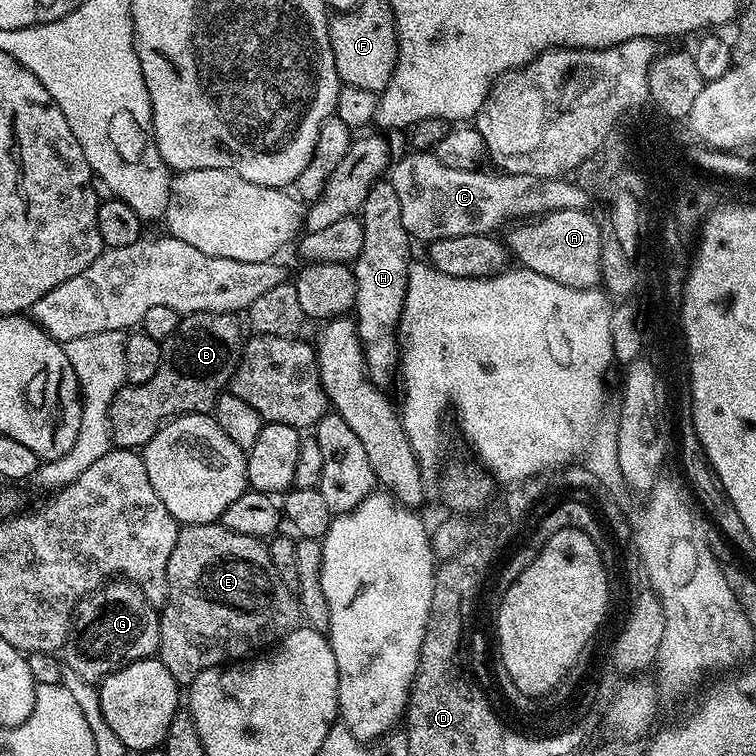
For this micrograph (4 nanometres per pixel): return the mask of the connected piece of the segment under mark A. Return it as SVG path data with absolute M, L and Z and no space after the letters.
M558 210L531 222L516 222L507 229L506 247L521 268L528 268L542 278L562 282L576 290L595 288L601 283L600 259L602 258L601 221L591 216L591 211Z

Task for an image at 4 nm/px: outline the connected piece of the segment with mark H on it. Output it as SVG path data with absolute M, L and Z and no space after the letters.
M381 178L376 181L374 186L370 186L368 197L358 219L364 228L364 237L362 238L362 250L351 265L352 273L356 279L354 319L360 335L360 345L364 348L364 361L368 363L368 375L378 386L384 386L387 385L386 382L391 376L393 379L400 359L398 329L400 327L400 315L404 309L406 286L410 283L408 259L412 256L412 248L408 245L410 237L402 222L402 206L398 206L398 193L395 192L391 179Z

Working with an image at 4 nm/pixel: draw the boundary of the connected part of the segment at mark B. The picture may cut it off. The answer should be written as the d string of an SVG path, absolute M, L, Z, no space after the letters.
M190 313L185 315L172 336L162 341L158 374L150 382L121 388L108 411L108 426L117 448L143 449L156 431L169 420L187 412L211 413L220 393L229 387L240 360L242 339L237 317L230 313Z

